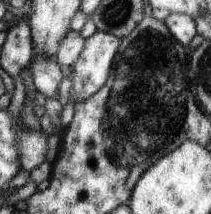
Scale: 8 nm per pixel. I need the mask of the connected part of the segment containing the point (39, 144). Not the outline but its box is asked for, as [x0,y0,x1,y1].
[16,128,48,172]

